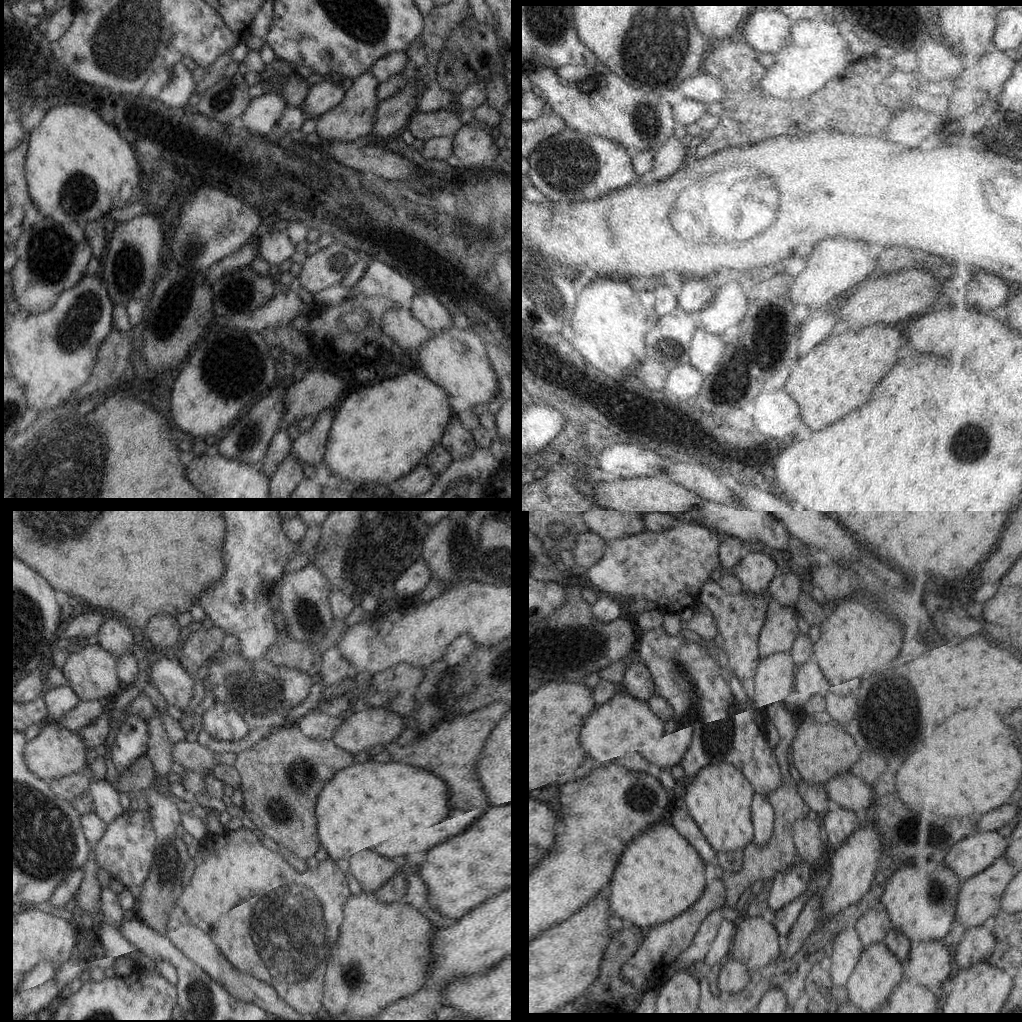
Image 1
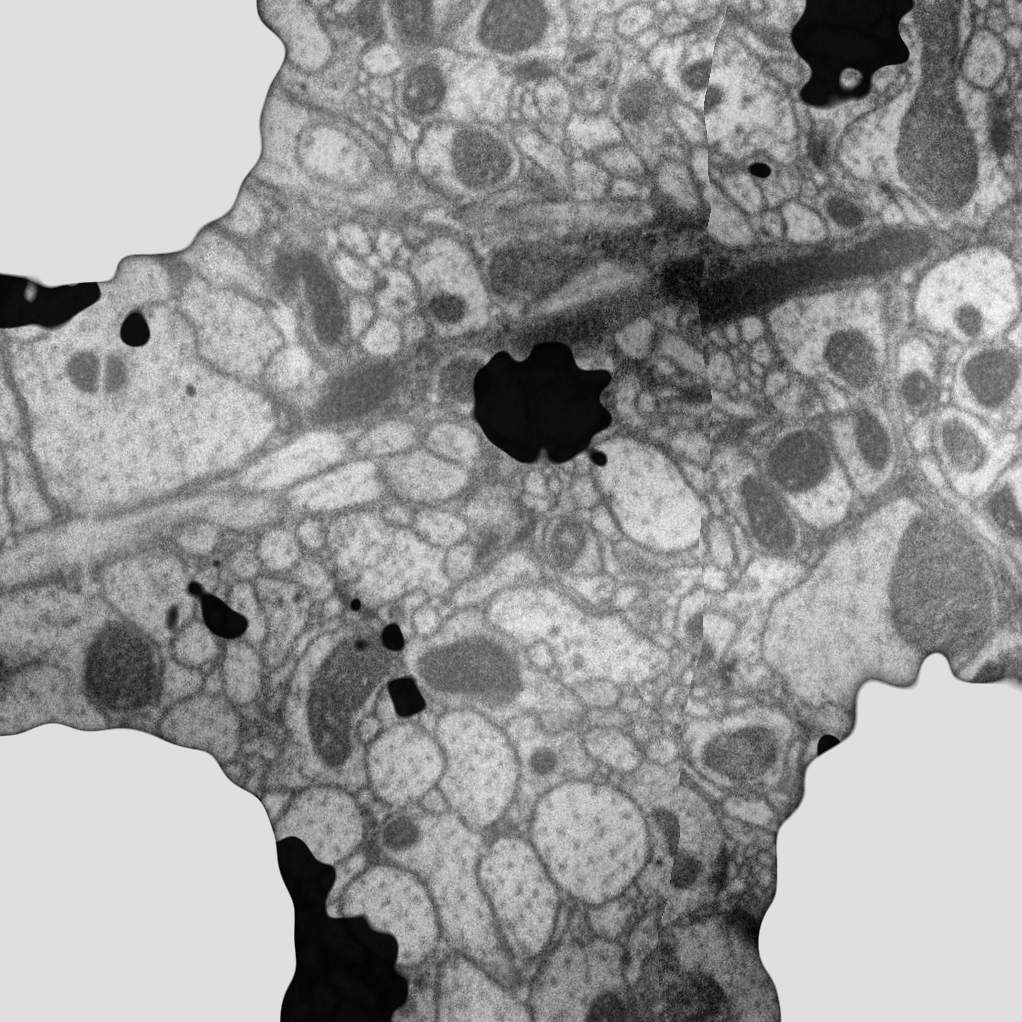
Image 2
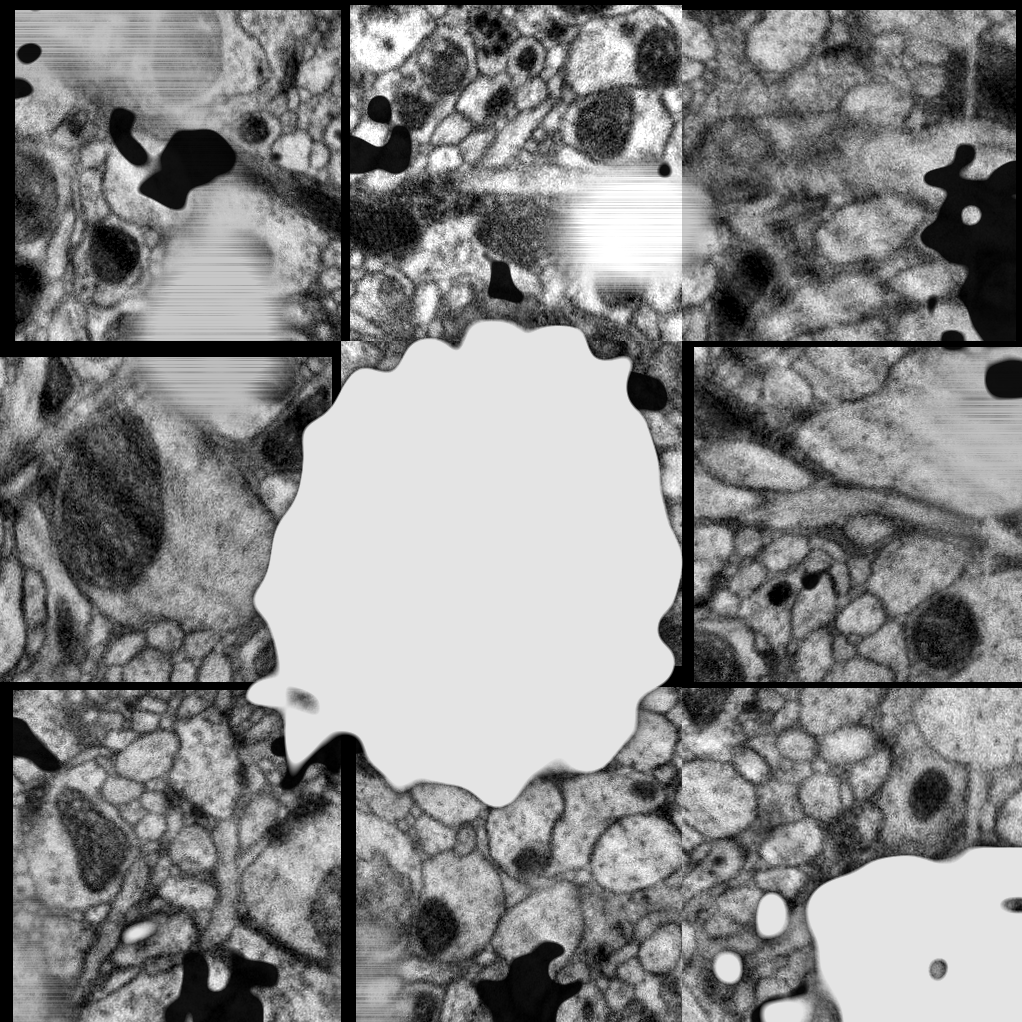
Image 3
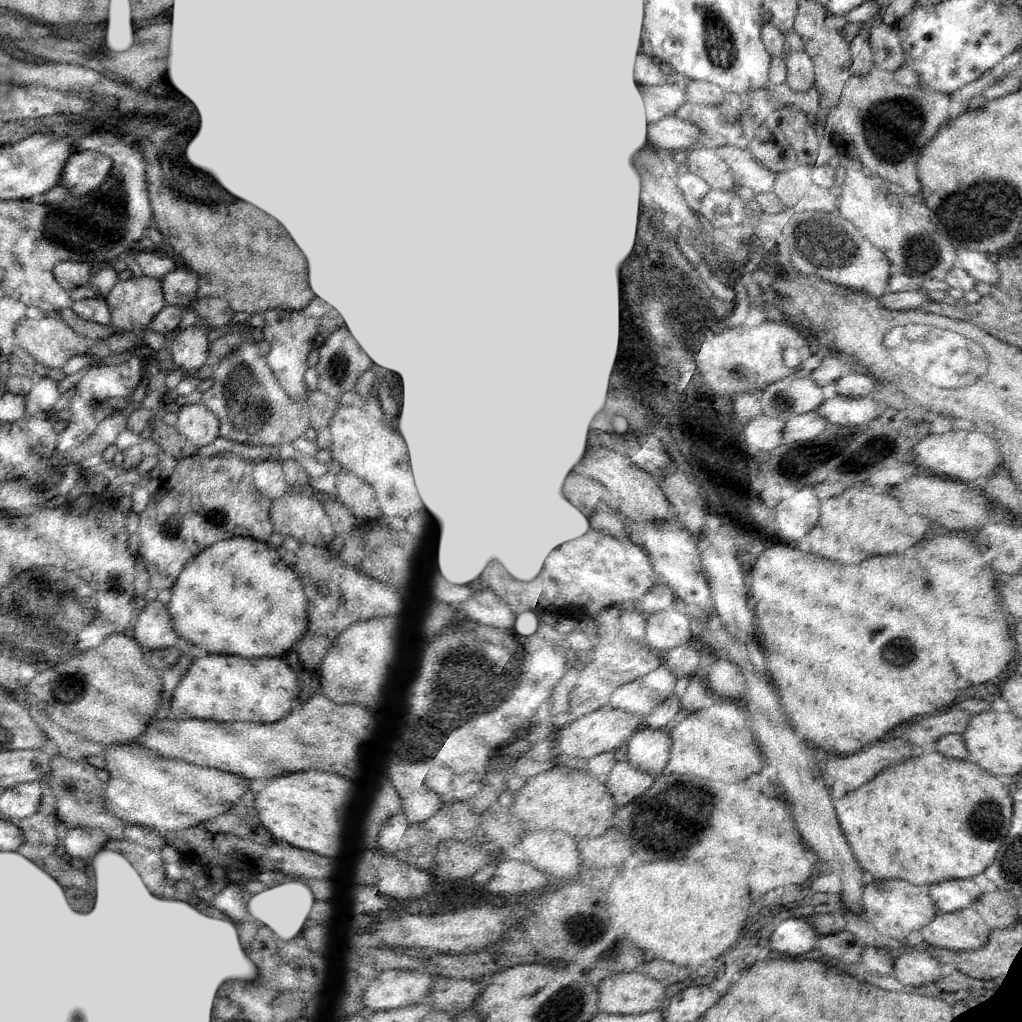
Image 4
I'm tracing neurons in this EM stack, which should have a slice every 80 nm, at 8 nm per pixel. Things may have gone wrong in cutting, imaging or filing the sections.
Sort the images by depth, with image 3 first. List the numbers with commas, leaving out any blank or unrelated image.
3, 2, 4, 1

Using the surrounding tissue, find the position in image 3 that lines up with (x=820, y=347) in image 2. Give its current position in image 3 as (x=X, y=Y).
(x=280, y=261)

